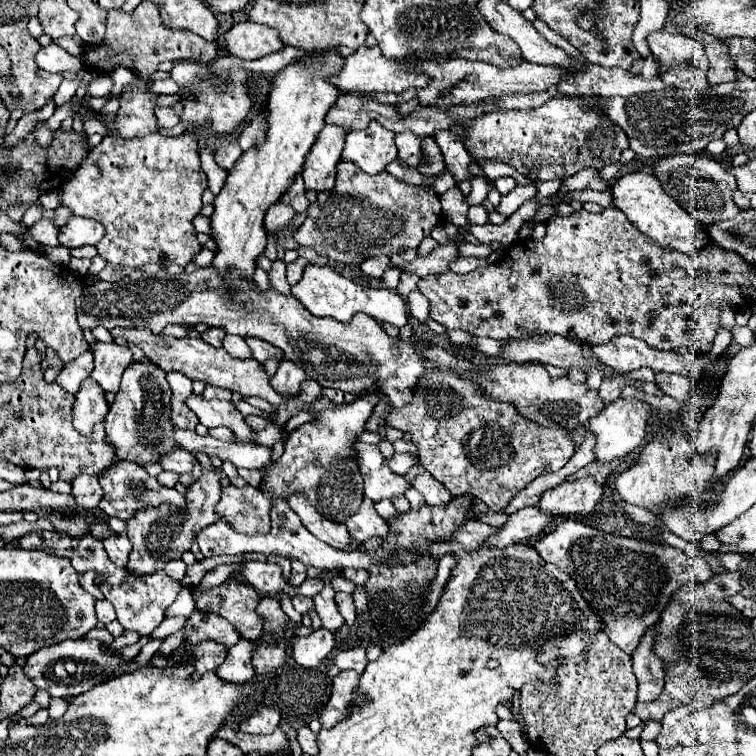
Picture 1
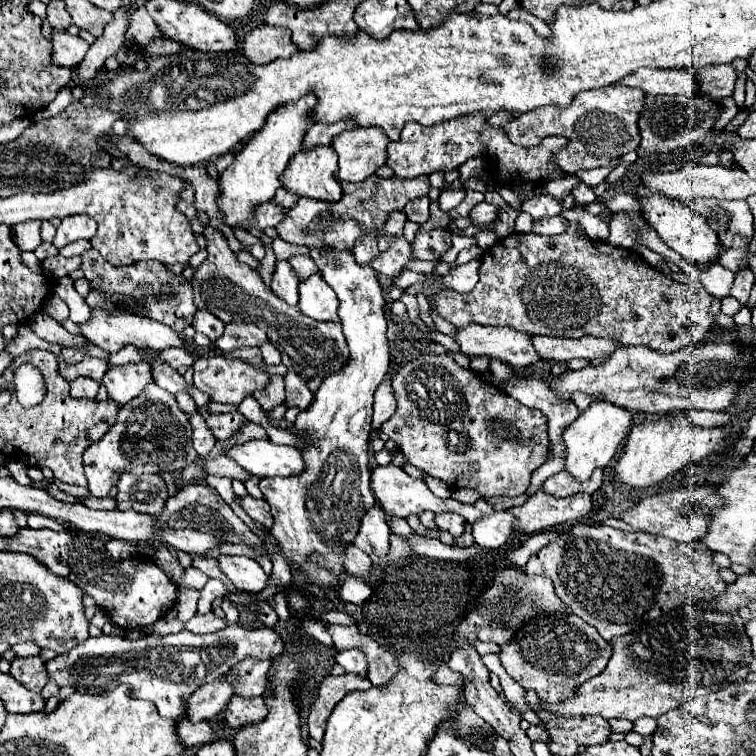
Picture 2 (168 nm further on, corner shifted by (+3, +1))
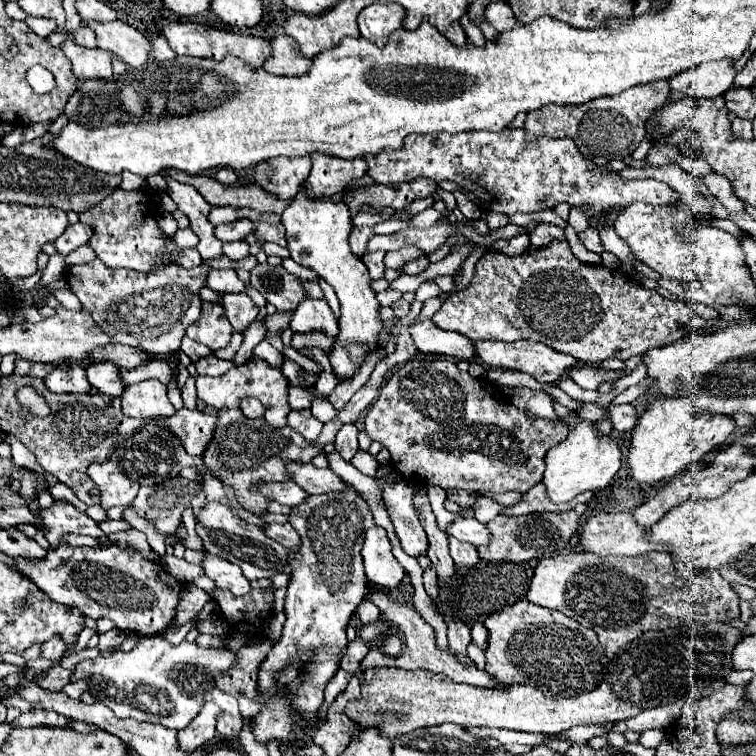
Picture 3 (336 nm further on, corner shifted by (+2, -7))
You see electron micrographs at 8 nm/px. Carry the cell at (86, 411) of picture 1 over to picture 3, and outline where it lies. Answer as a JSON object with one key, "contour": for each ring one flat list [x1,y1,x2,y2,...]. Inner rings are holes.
{"contour":[[65,361,45,377,45,385,53,393,89,393,91,385,81,363]]}

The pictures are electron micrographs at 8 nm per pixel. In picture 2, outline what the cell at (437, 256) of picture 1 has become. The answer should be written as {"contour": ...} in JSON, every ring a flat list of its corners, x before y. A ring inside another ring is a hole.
{"contour":[[392,237,386,251,382,251,376,259,372,259,370,267,386,277,396,277,404,265,412,259,410,243,404,237]]}

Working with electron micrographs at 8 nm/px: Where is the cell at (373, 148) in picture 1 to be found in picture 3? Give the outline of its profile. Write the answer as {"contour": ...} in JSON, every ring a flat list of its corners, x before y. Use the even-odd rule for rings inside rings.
{"contour":[[313,153,311,159,313,159,313,167,303,187,313,197,337,195,345,191,355,179,361,179,367,173,365,157,339,159,339,157,325,157,321,153]]}

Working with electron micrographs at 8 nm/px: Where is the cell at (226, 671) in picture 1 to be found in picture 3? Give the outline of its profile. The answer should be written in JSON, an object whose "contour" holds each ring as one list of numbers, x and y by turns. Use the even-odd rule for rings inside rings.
{"contour":[[207,701,203,705,201,713,185,729,179,731,179,735,177,735,179,745,185,751,193,751,199,745,207,743,209,739,213,739,215,737,215,723,217,723,219,715,221,715,221,711,217,709,217,705,213,705,211,701]]}

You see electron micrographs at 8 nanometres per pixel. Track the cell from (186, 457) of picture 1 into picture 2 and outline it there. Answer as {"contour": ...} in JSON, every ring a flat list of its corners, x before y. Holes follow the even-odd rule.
{"contour":[[218,457,218,459,212,459,212,461,206,461,202,459,204,463,204,469,212,475,220,475,220,477,228,477,228,479,238,479,238,481,248,481,252,477,252,473,248,473,246,469,238,467,236,461,232,461,230,457]]}

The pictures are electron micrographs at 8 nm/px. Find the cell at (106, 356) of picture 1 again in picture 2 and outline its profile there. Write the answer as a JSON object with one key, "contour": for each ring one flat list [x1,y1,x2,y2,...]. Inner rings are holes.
{"contour":[[130,363,130,365,110,365,104,375,104,385,108,389,110,399,118,405,126,405,134,397,138,397,148,383,152,383,152,373,146,363]]}

